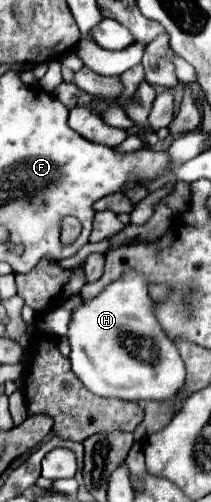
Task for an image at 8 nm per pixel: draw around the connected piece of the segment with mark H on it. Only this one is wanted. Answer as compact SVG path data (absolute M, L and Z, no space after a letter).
M129 268L121 274L119 280L109 284L101 294L91 300L83 300L71 314L67 340L71 346L71 364L77 378L97 396L103 398L121 398L121 400L167 400L183 386L185 366L179 356L177 346L167 338L159 326L153 310L153 300L147 292L147 278Z

